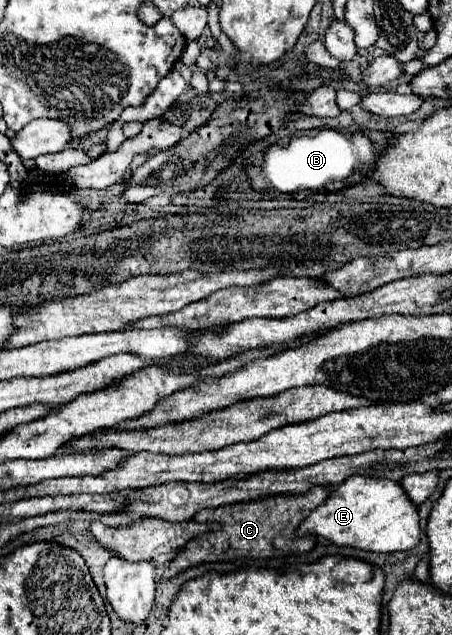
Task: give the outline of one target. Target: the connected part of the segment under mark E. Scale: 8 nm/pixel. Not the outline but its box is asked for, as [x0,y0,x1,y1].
[297,475,419,553]

